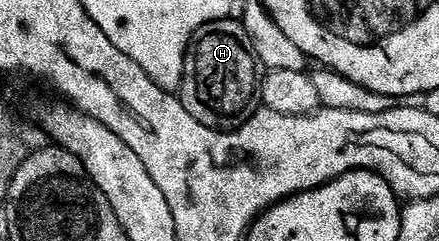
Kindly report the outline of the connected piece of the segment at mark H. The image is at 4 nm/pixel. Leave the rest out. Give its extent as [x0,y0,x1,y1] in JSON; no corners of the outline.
[182,17,262,129]

